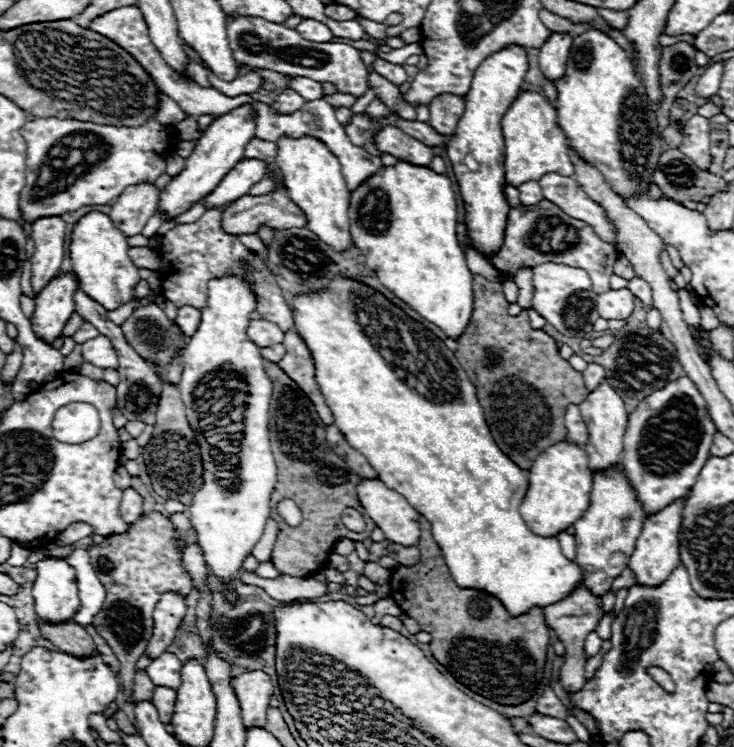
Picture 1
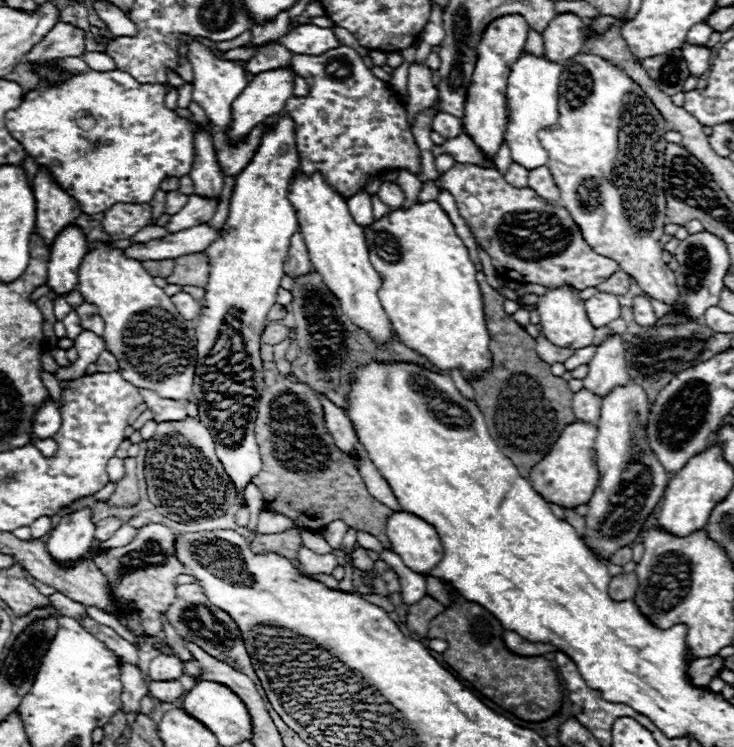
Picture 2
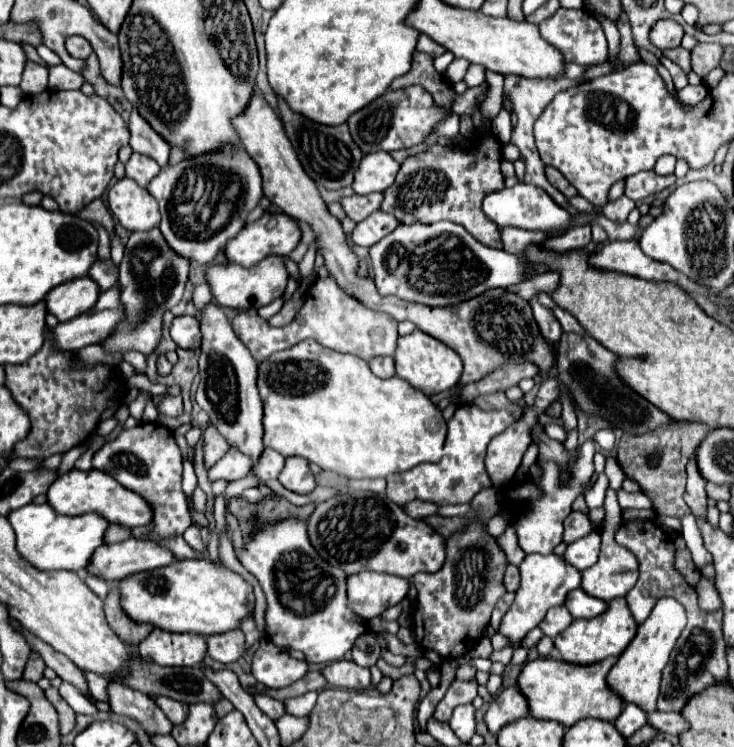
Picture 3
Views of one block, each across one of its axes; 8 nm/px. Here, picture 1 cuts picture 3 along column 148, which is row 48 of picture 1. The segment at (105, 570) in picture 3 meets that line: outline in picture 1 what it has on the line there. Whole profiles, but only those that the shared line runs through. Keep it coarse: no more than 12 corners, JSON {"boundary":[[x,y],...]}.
{"boundary":[[552,34],[540,48],[540,70],[556,82],[566,72],[572,36]]}

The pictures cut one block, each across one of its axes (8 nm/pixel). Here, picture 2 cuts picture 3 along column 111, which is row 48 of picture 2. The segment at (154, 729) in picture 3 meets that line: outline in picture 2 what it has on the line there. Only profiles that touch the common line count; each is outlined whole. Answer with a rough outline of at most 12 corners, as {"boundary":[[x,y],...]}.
{"boundary":[[684,46],[690,76],[702,76],[710,68],[706,46]]}

